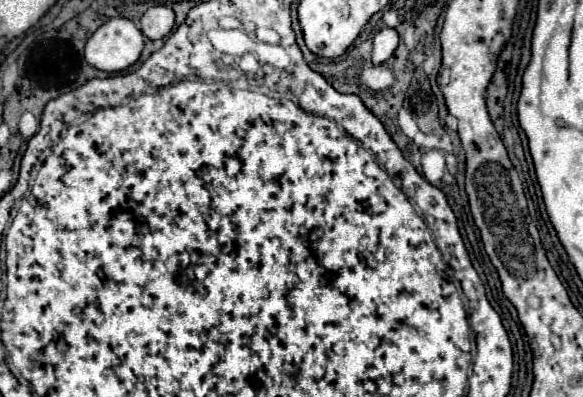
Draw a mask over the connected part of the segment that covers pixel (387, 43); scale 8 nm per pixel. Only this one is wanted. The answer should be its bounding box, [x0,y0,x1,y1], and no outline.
[373,28,399,66]

